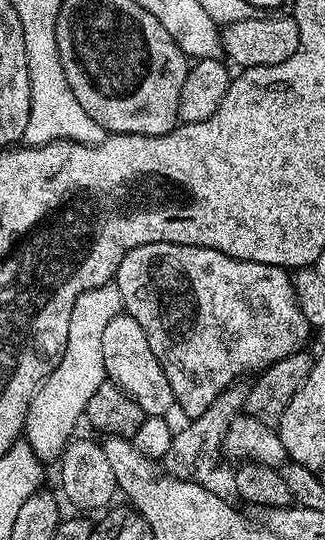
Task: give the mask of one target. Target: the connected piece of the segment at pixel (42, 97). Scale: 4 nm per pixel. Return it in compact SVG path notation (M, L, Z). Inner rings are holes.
M30 26L24 32L24 56L28 56L28 84L30 85L30 111L28 112L28 128L24 128L22 142L27 146L44 146L49 142L78 142L84 146L99 146L108 136L107 130L84 108L80 108L80 100L72 96L72 88L68 88L68 76L64 76L64 64L60 64L60 52L56 40L48 40L46 54L38 54L38 42L30 42Z

